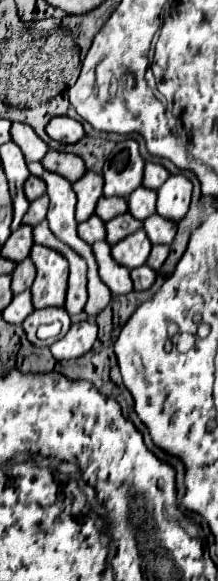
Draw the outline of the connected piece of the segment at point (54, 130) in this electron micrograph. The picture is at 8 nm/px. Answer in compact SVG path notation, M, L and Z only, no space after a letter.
M67 115L63 117L55 117L47 123L45 127L47 135L55 141L61 141L61 143L77 143L79 139L83 139L85 131L83 131L83 125Z

